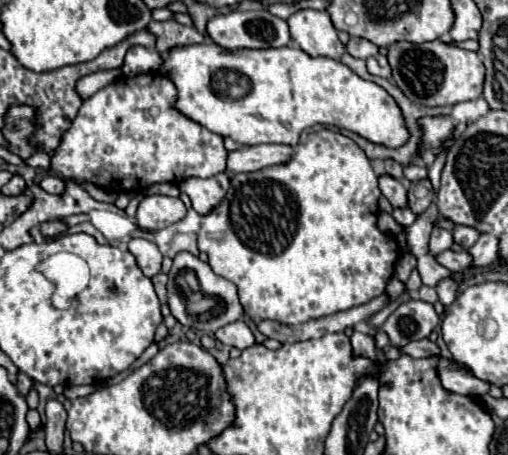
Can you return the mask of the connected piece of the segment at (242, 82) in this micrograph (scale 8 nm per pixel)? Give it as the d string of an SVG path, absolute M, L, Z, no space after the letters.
M217 43L189 45L171 49L169 59L165 59L163 71L173 79L179 91L179 111L189 119L201 123L209 131L231 137L239 145L263 145L263 143L285 143L297 145L299 135L313 125L333 125L339 129L353 131L363 139L385 145L389 149L397 149L405 145L411 137L405 117L395 103L395 99L377 83L365 81L355 75L341 61L327 57L309 57L305 51L297 47L281 47L267 51L247 51L237 49L229 51L219 47Z

